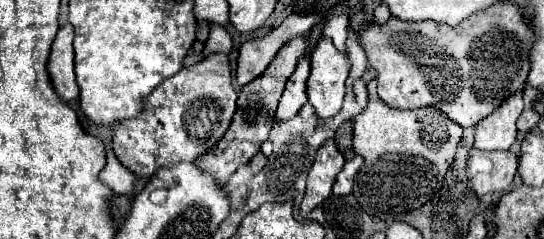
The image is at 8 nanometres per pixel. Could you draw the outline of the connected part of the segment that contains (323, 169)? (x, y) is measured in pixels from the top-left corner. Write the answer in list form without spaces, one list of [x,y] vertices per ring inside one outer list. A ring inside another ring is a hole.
[[[333,138],[327,140],[317,150],[317,158],[307,176],[307,192],[301,202],[301,210],[305,216],[331,196],[331,186],[335,182],[335,176],[341,172],[343,164],[345,164],[345,158],[339,152],[337,142]]]

